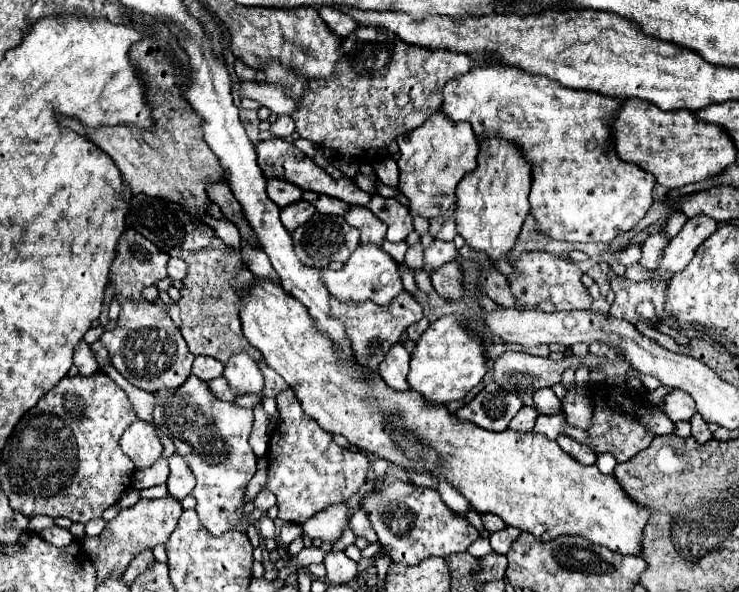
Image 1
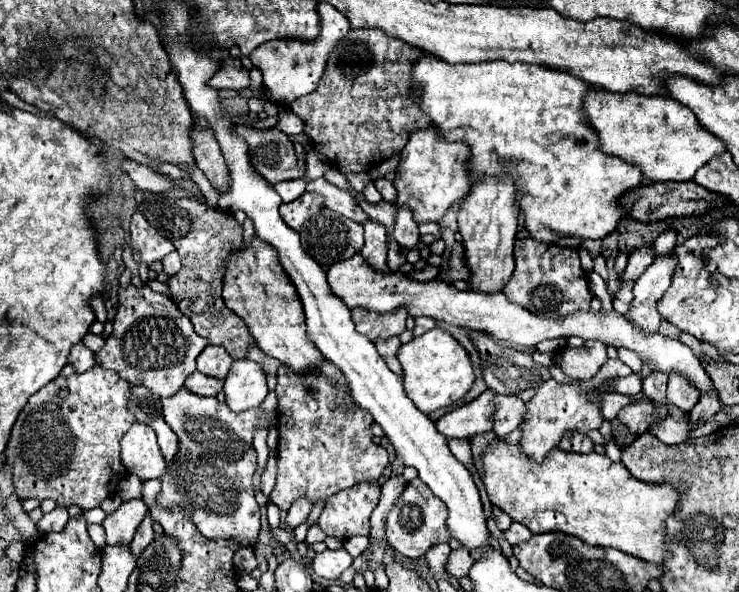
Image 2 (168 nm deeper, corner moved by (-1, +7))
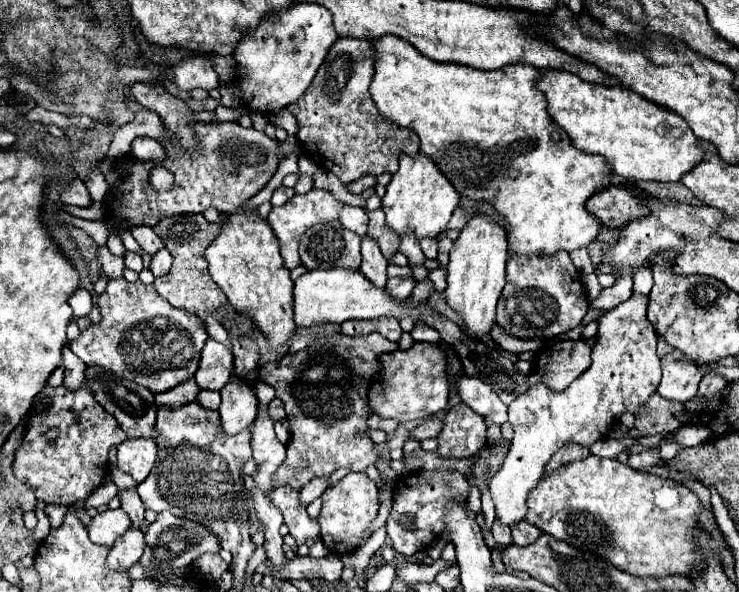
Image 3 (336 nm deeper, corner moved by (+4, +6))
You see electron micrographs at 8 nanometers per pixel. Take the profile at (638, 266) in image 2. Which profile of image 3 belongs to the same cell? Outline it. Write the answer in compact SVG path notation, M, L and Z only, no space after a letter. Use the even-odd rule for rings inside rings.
M627 275L627 277L617 279L617 283L613 287L601 289L601 295L589 303L589 309L593 309L593 311L611 311L613 307L627 301L633 295L631 287L633 287L633 277Z

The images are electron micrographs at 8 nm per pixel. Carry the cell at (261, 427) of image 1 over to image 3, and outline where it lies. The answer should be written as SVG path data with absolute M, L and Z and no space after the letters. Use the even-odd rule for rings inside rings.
M231 377L229 383L221 389L221 427L227 435L237 435L247 429L257 417L257 395L249 383L241 383Z

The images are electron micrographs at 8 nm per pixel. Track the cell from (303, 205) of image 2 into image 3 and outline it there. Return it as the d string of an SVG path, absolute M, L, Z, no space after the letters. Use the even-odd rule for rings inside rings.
M311 189L309 193L305 193L305 195L293 195L285 205L271 209L267 221L271 223L275 235L277 235L279 243L281 243L281 255L285 259L285 267L287 269L295 269L295 267L301 265L301 259L299 259L299 253L297 253L301 235L309 227L313 227L315 223L329 223L329 221L339 219L339 207L343 207L343 203L339 203L329 191Z

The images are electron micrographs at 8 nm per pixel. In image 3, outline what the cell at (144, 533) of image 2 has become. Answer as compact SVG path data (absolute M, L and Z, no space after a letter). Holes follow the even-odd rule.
M123 489L123 491L117 491L117 497L121 501L121 509L129 515L133 527L139 529L141 521L145 519L145 515L143 515L145 513L145 507L143 507L137 491L135 489Z

